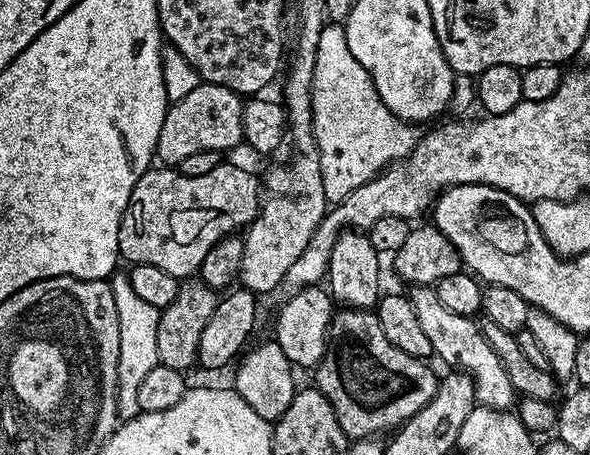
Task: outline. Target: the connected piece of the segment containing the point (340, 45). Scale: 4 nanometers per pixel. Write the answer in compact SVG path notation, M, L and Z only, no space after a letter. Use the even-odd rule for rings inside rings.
M327 23L320 34L320 46L316 46L312 114L324 194L330 202L348 198L356 186L364 186L395 160L403 160L424 135L419 125L396 118L384 104L368 70L348 50L346 29L341 23Z

